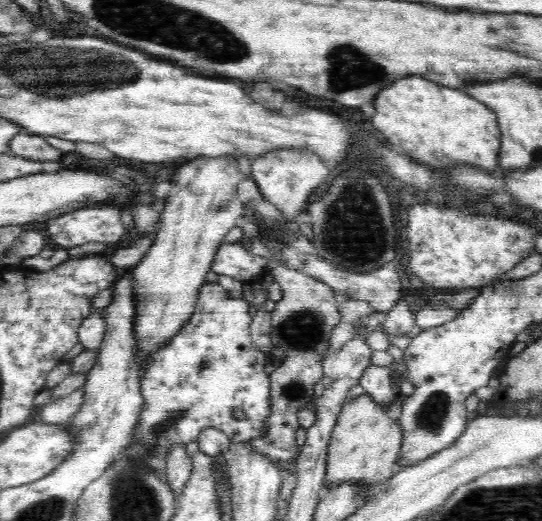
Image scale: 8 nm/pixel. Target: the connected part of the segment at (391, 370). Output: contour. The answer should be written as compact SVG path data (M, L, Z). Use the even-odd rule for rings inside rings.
M394 362L392 366L383 368L371 364L359 381L364 393L383 408L390 408L396 402L397 392L393 388L393 378L397 372L395 365Z

